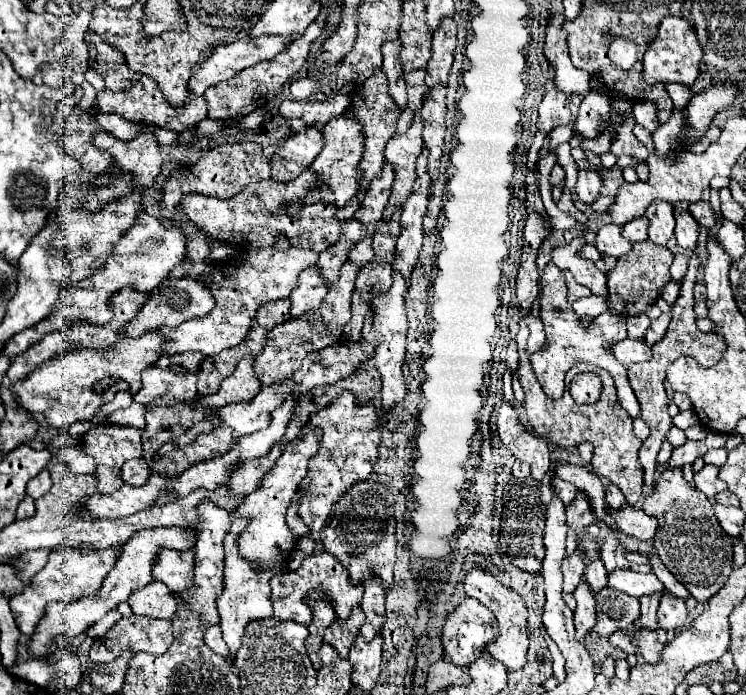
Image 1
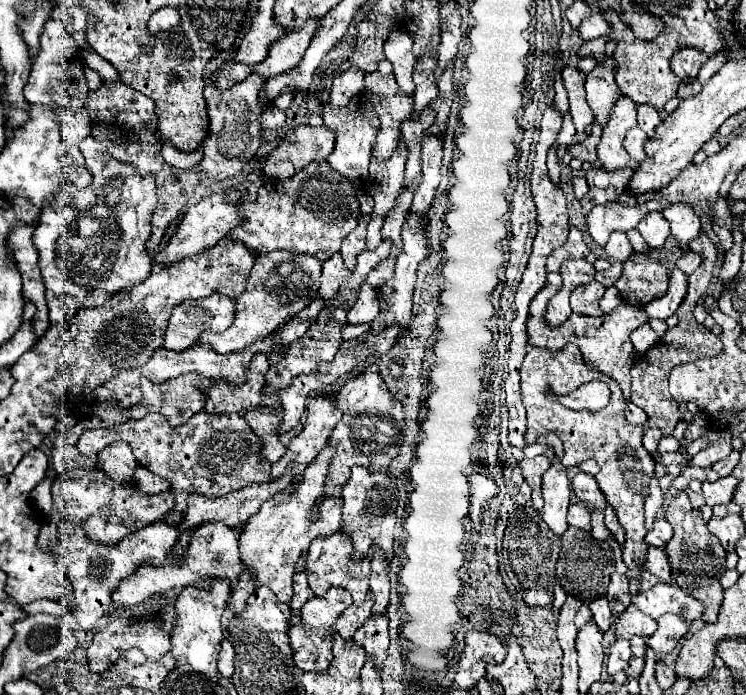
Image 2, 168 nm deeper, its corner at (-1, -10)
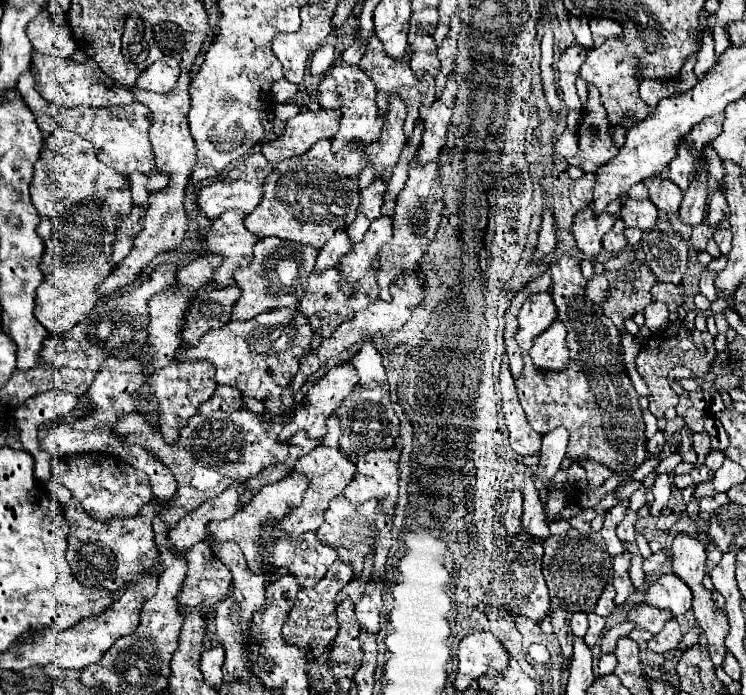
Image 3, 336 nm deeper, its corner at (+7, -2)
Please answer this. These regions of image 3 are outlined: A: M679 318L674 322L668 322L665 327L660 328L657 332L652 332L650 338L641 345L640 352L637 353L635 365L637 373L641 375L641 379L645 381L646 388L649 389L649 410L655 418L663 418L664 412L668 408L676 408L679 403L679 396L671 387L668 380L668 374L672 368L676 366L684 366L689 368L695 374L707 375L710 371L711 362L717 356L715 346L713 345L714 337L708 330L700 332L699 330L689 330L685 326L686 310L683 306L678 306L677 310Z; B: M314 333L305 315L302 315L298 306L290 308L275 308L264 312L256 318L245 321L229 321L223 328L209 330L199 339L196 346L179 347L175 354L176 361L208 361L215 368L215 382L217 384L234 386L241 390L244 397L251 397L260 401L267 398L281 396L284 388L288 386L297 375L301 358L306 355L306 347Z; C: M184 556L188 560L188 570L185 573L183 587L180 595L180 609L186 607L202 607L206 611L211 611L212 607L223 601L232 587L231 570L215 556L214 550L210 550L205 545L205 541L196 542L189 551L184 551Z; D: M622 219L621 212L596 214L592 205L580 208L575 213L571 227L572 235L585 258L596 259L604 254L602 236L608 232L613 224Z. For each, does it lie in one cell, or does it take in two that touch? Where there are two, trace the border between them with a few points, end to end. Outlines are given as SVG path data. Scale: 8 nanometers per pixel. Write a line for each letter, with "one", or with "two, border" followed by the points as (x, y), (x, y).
A: one
B: one
C: one
D: one

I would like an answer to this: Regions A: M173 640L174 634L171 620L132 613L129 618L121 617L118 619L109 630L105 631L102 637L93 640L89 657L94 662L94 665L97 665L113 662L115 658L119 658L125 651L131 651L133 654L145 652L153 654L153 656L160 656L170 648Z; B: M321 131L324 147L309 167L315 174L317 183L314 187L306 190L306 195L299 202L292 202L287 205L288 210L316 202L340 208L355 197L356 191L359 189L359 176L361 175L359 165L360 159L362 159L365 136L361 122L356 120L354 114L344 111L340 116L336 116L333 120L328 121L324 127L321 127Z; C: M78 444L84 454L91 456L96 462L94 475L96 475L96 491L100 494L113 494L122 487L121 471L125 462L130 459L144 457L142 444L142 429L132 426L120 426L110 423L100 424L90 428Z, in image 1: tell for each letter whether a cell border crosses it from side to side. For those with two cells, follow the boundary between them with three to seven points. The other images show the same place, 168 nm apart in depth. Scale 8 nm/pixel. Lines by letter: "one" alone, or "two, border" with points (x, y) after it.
A: one
B: one
C: one

